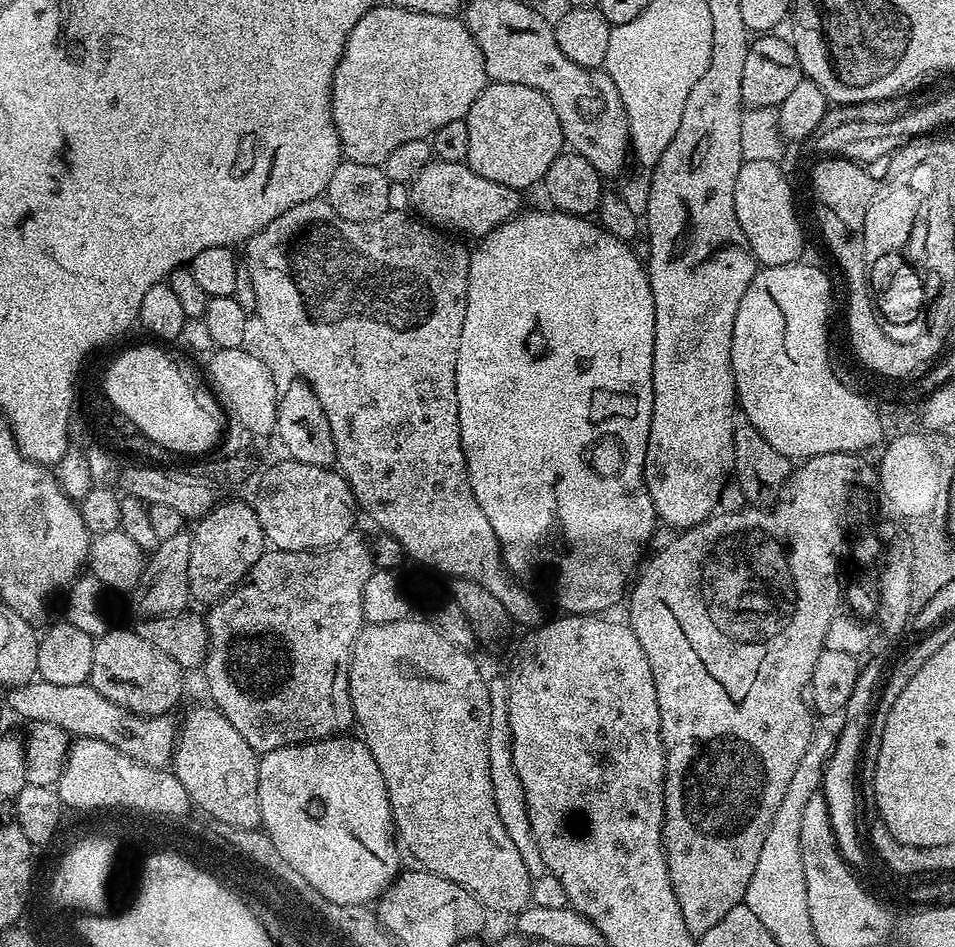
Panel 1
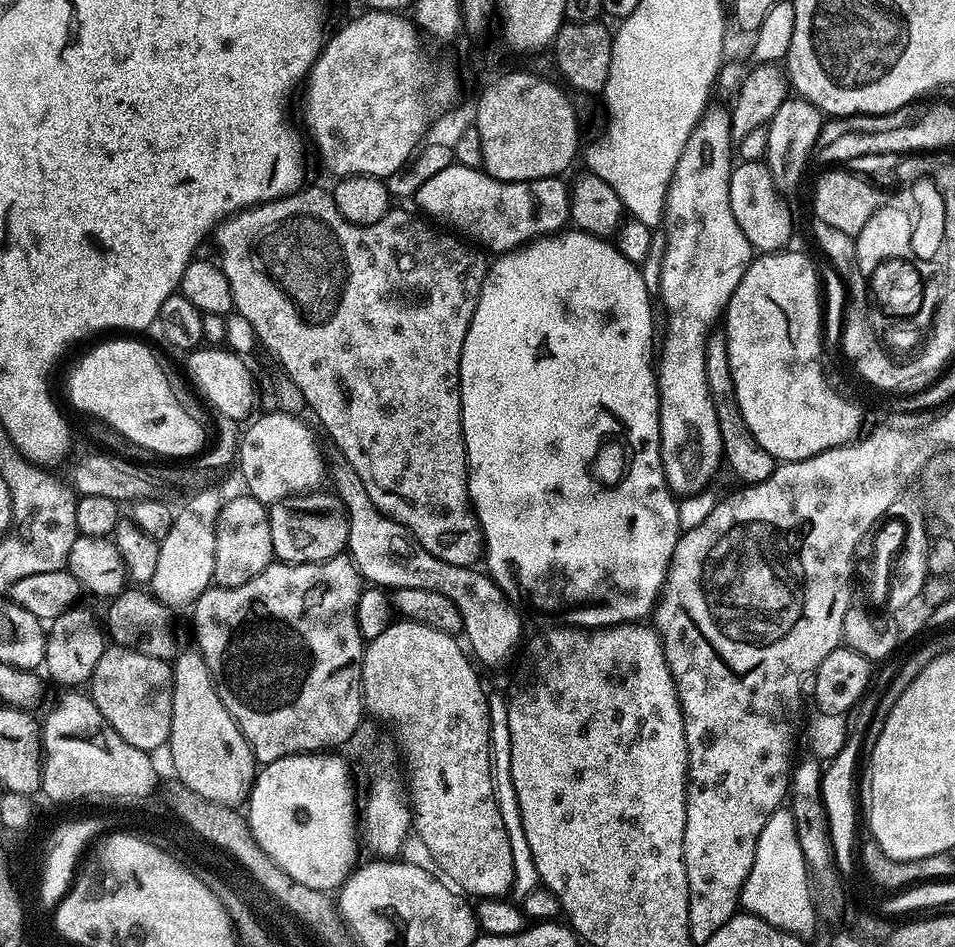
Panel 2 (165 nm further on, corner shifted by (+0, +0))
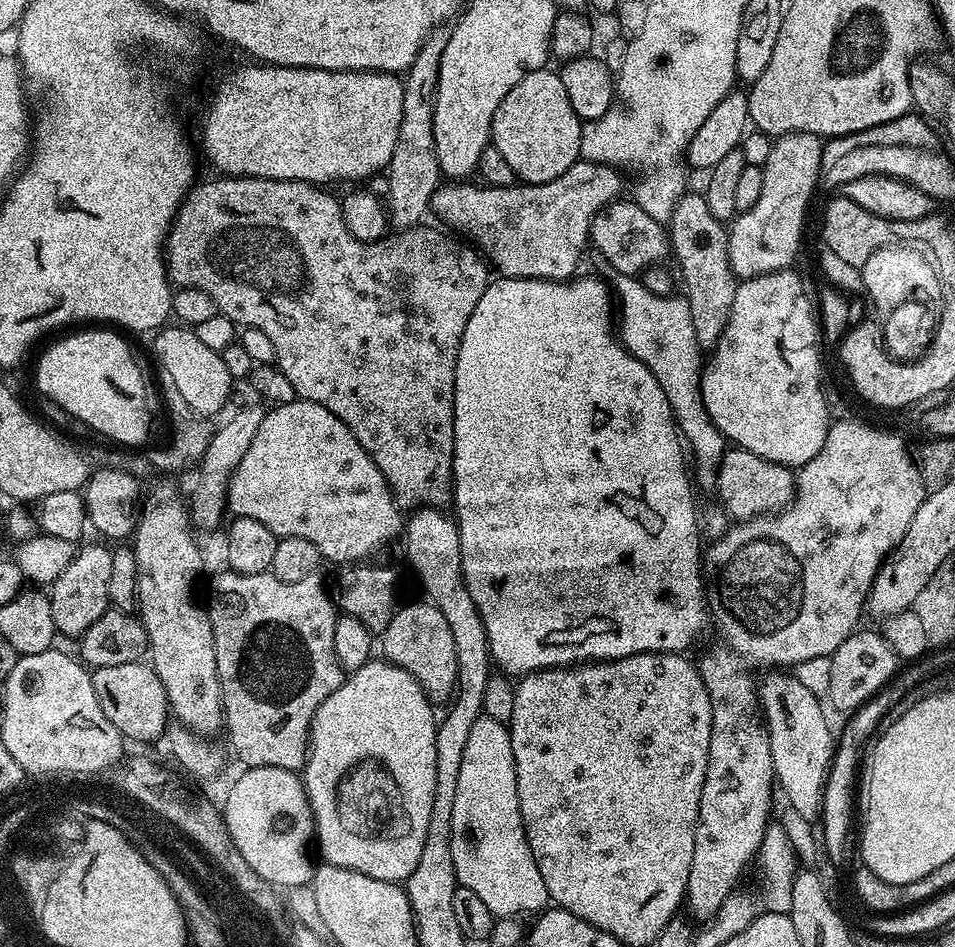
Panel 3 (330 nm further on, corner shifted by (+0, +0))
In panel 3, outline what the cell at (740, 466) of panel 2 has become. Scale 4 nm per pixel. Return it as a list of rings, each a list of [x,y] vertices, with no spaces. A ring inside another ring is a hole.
[[[685,191],[674,206],[670,221],[670,252],[680,263],[678,276],[684,279],[682,295],[688,300],[694,334],[701,349],[715,349],[720,335],[726,330],[730,310],[734,306],[734,294],[738,278],[732,273],[728,253],[728,228],[706,206],[706,198],[699,191]]]

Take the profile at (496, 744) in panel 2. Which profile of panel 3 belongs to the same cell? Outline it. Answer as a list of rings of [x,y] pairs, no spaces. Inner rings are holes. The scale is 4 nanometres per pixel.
[[[482,714],[478,722],[474,722],[470,738],[466,740],[466,750],[462,750],[462,770],[458,770],[458,790],[454,794],[450,838],[450,858],[454,862],[456,882],[461,888],[474,890],[474,894],[486,902],[486,910],[490,910],[493,917],[539,913],[549,903],[548,891],[542,873],[538,871],[538,862],[534,862],[522,822],[522,810],[518,806],[514,746],[510,742],[508,724],[488,715]]]

